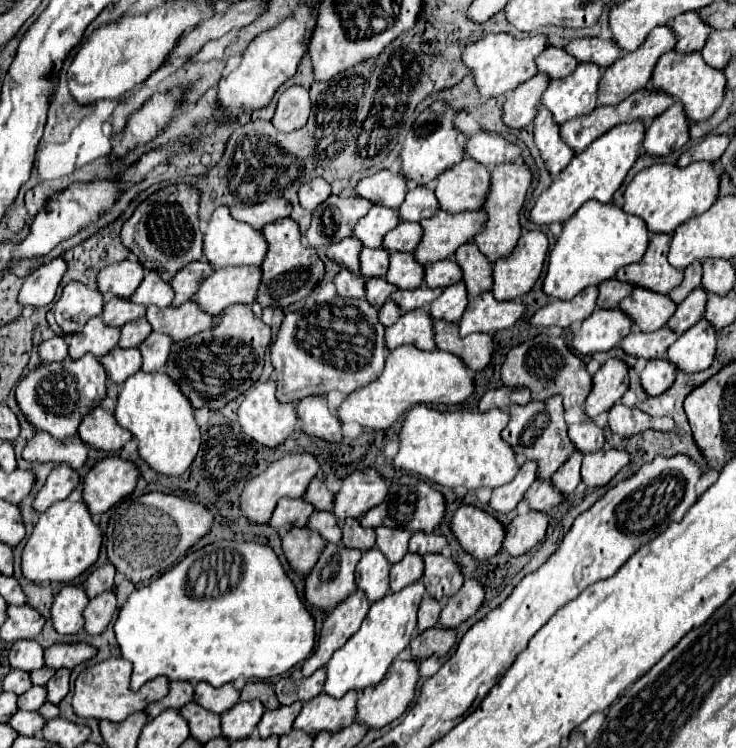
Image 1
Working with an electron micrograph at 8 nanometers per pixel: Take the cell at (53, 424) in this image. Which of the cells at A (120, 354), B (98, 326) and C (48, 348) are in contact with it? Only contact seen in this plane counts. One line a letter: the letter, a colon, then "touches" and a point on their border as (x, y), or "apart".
A: touches (104, 368)
B: touches (83, 355)
C: touches (55, 361)

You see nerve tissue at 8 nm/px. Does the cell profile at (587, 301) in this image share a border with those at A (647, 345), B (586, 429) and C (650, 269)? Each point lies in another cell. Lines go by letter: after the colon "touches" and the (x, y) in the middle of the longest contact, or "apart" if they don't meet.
A: apart
B: apart
C: apart

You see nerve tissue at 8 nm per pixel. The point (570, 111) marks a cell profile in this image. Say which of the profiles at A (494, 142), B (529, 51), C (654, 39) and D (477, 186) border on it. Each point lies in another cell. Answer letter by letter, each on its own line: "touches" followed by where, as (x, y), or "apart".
A: apart
B: apart
C: touches (598, 86)
D: apart

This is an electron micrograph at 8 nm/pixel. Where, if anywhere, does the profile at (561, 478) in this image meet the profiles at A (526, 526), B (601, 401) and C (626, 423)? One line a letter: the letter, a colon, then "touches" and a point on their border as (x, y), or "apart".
A: apart
B: apart
C: apart

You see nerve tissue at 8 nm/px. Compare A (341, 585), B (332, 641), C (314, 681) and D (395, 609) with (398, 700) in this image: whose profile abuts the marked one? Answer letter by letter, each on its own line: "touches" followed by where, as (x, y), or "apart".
A: apart
B: apart
C: apart
D: touches (385, 673)

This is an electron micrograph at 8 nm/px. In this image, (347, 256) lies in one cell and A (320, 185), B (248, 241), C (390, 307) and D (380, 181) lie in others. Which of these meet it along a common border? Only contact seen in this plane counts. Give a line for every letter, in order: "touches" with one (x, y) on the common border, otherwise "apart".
A: apart
B: apart
C: apart
D: apart

